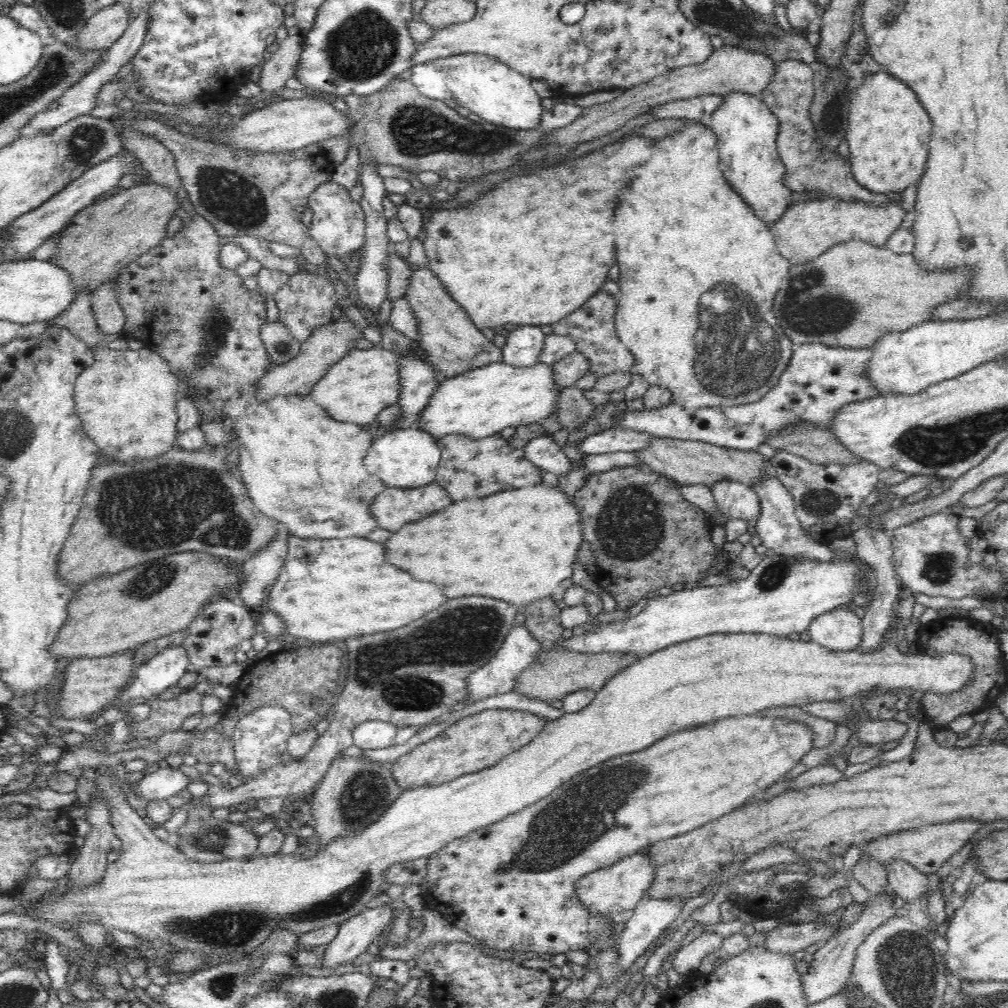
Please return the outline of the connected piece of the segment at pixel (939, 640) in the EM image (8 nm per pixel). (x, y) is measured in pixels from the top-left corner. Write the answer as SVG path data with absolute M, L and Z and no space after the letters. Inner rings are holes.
M946 616L924 625L920 624L916 627L916 631L919 650L923 654L936 656L936 654L946 654L946 652L957 652L969 656L975 666L971 683L966 683L959 691L944 694L926 692L922 696L920 708L926 710L926 714L928 714L926 722L930 726L950 724L954 718L958 718L961 714L974 715L984 712L984 710L988 711L995 705L996 698L1007 691L1006 660L1003 658L998 640L1000 630L994 627L992 622L982 624L966 616ZM938 714L958 714L958 716L938 716Z

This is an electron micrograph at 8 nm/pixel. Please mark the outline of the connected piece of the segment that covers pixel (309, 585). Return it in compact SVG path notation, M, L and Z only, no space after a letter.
M288 535L288 554L278 579L269 587L263 609L271 610L283 618L286 633L294 638L304 638L313 644L331 643L332 640L348 640L374 632L386 632L406 626L434 608L448 602L446 588L414 580L408 572L394 568L386 562L384 546L367 537L346 537L334 539L310 539Z

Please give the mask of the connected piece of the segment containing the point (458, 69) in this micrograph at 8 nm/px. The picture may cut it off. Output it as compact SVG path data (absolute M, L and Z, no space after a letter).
M470 53L428 60L412 68L411 81L423 96L442 101L454 99L484 121L508 129L536 129L544 110L531 79L488 55Z

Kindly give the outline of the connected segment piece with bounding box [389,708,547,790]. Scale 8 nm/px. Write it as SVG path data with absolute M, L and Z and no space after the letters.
M504 708L487 709L466 716L435 736L419 744L389 765L396 783L403 790L414 790L425 786L438 786L456 780L458 776L474 774L494 766L510 753L528 744L546 726L546 720L526 710Z

